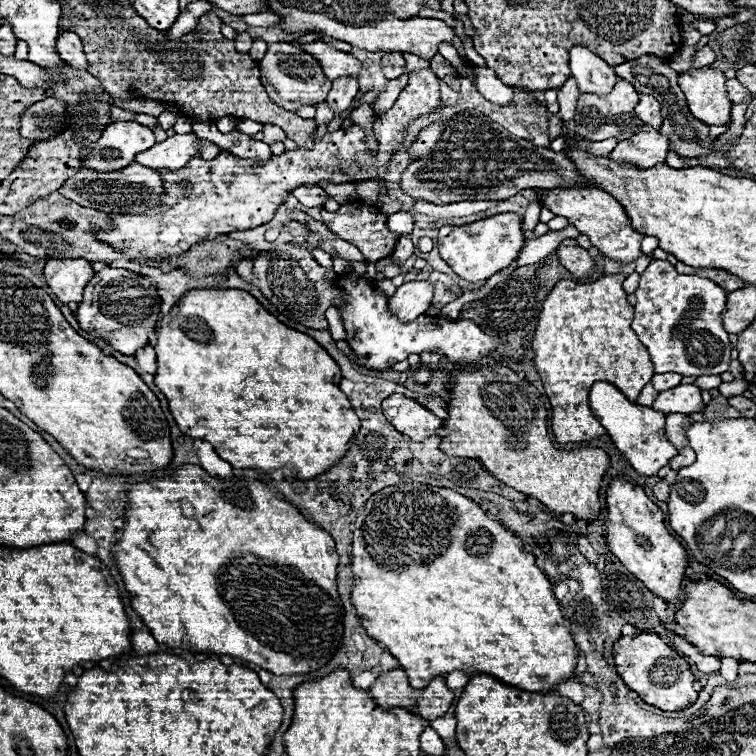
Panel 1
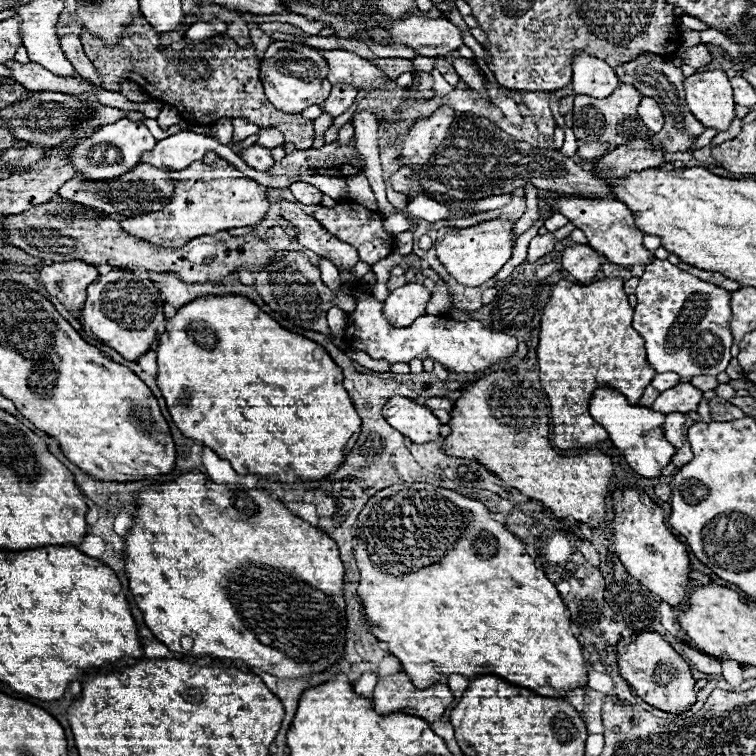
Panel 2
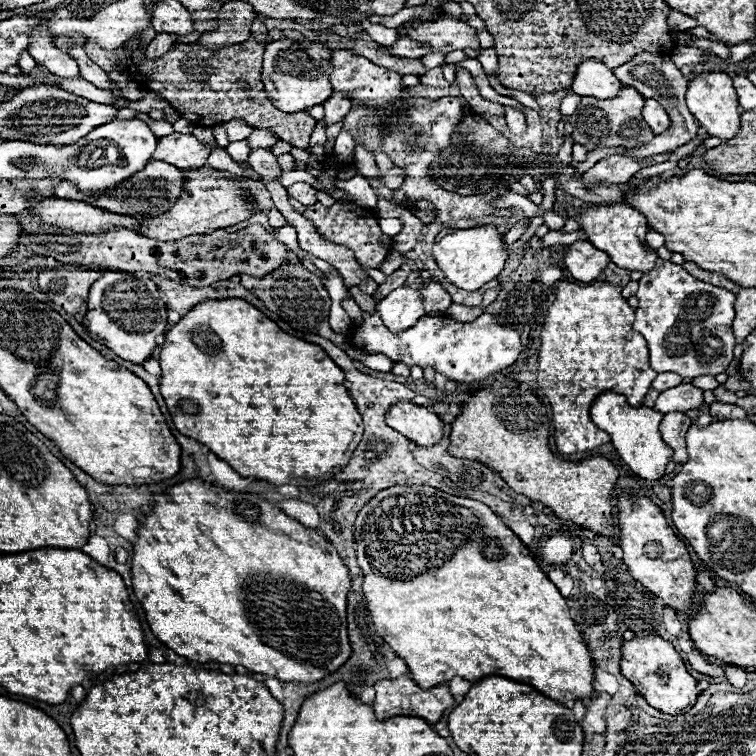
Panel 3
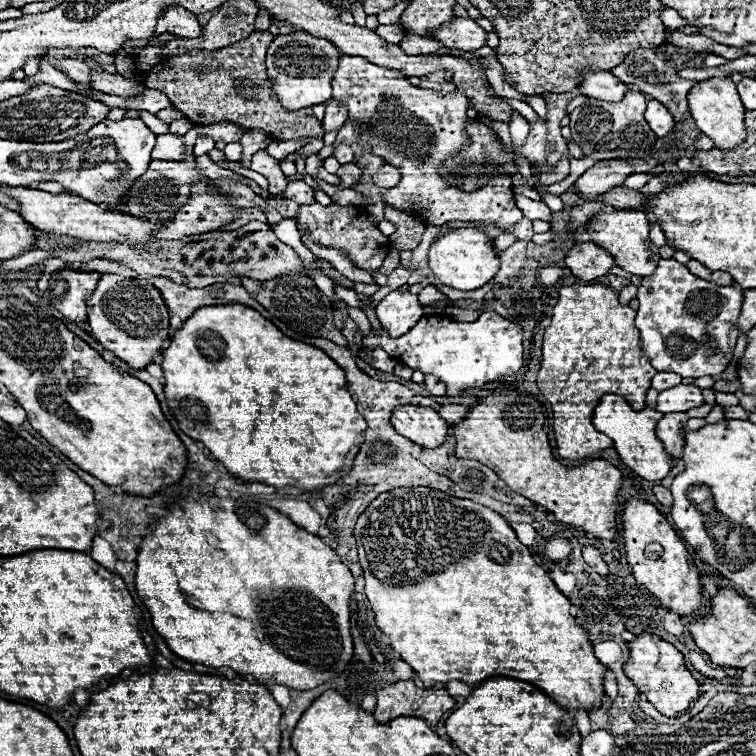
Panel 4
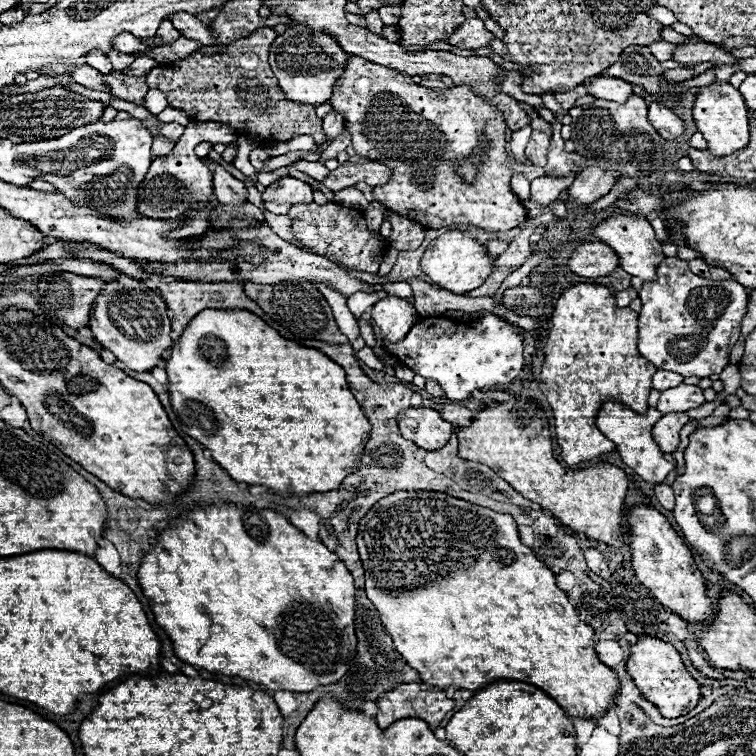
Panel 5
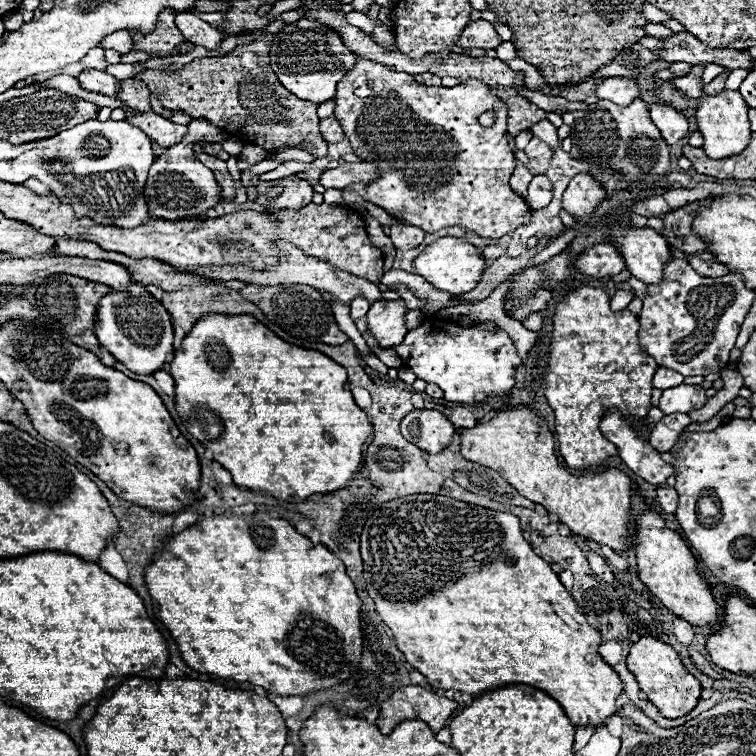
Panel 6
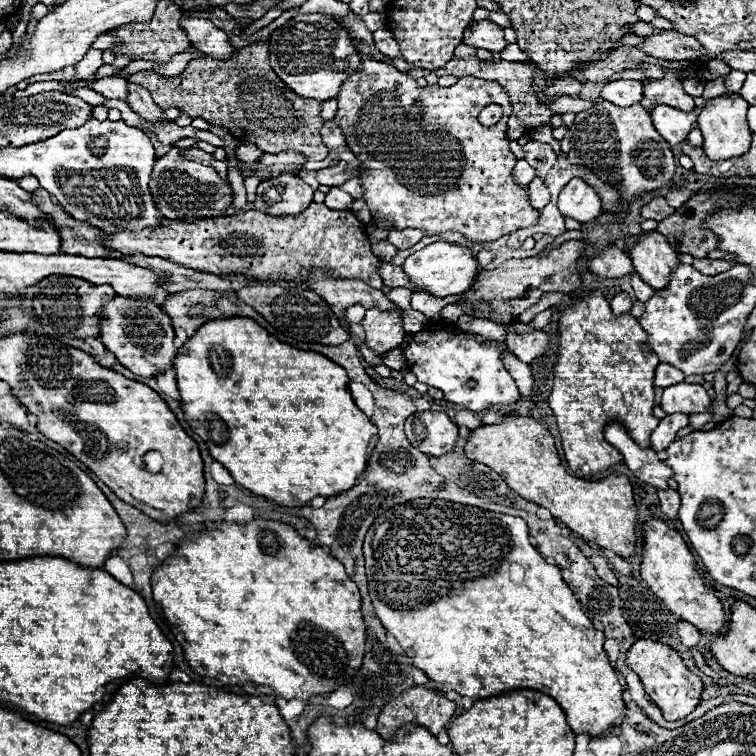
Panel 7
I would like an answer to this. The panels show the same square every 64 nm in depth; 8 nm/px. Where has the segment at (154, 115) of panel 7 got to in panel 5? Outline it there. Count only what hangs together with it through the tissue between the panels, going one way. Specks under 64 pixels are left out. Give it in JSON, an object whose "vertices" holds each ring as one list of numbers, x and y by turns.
{"vertices":[[110,72,110,74,104,74,102,80,104,80,104,86,108,86,112,96,142,106,144,96,148,92,144,76,124,76,120,72]]}

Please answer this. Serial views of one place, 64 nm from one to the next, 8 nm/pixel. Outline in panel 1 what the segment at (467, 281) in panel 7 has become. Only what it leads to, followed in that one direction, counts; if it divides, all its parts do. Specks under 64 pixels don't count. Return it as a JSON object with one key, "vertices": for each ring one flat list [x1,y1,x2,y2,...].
{"vertices":[[502,212,464,226,442,226,438,234,438,250,446,264,464,280,488,280,492,274,508,268,524,246,522,216,516,212]]}

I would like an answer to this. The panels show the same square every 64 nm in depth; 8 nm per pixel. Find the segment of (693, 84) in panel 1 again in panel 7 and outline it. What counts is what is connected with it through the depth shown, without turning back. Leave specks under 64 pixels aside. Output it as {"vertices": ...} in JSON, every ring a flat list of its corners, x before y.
{"vertices":[[740,94,732,96,716,96,712,100,706,100,704,108,698,114,698,128,702,130,704,136,704,152,710,160,728,160,744,154,750,148,750,128,746,120,746,110,748,102]]}

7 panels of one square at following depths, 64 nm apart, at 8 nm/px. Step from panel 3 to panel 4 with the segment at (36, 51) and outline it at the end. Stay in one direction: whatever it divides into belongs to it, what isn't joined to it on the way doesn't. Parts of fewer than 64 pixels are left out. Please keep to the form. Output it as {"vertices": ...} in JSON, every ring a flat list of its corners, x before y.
{"vertices":[[48,58,52,60,52,66,60,72,64,72,68,78,72,78,74,82,82,82,82,84,90,84,90,68,76,58]]}

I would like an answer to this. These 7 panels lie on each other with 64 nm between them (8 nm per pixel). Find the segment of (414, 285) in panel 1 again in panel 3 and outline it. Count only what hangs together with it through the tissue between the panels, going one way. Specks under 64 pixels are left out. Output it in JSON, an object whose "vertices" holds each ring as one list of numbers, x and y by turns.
{"vertices":[[402,286,392,290,384,300,378,302,378,312,392,332,406,330,416,324,420,316,424,316,424,298,422,290,414,286]]}

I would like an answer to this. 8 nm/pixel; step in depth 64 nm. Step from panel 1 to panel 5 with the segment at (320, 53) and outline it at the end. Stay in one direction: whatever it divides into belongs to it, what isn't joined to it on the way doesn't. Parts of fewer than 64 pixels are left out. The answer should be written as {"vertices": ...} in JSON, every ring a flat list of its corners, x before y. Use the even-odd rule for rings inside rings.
{"vertices":[[350,56,342,76,336,80,336,86,332,88,330,104,336,112,344,114,344,122,352,132,354,150,394,170,394,180,374,188,376,202,382,202,388,210,404,214,406,218,420,222,428,230,438,230,450,224,472,224,482,230,506,232,516,228,522,220,526,220,526,210,510,190,512,160,504,150,506,122,500,110,496,110,480,96,470,92,468,86,456,86,446,90,424,88,414,84,408,74,400,74,396,70,376,66,364,58],[482,132,488,138,488,154,484,154,484,158,480,160,476,182,464,184,462,178,456,176,452,162,472,154,472,150,478,146,478,138]]}

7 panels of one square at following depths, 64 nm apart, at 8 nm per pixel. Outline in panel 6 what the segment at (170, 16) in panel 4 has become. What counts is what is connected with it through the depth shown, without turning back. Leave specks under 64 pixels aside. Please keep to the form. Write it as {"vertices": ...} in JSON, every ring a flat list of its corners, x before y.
{"vertices":[[180,12,176,16,176,26,180,28,180,32,184,34,184,38,188,42,192,42,196,46,204,46,208,50,218,48,220,42,222,42,222,38,224,38,224,34,218,28,206,24,204,20,196,18,190,12]]}

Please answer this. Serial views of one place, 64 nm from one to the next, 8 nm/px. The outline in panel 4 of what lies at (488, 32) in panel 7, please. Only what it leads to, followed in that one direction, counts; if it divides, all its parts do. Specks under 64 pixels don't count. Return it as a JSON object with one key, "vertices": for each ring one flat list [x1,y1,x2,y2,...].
{"vertices":[[452,18,450,22,434,30,430,38,440,42,444,48,458,48,464,52,472,52,484,46,486,32,470,18]]}

